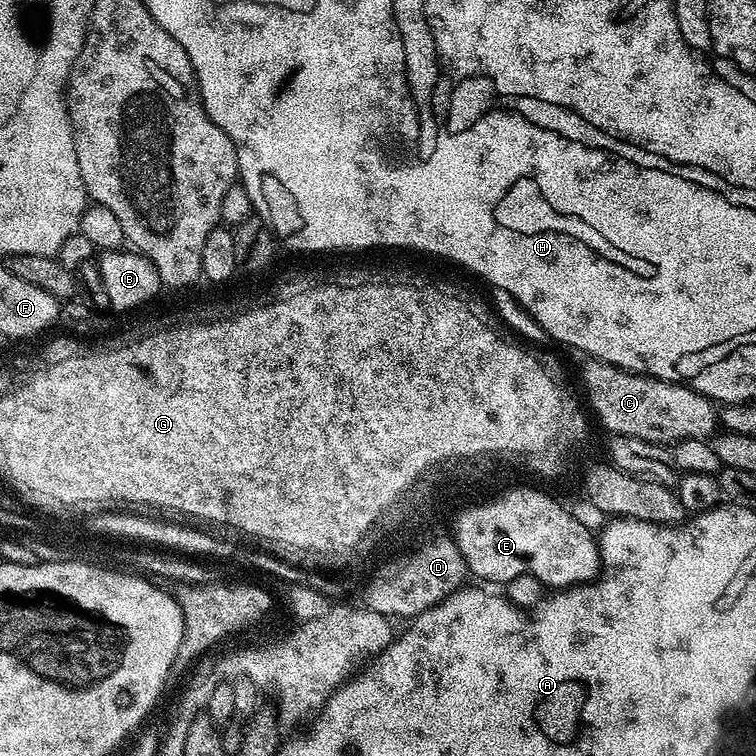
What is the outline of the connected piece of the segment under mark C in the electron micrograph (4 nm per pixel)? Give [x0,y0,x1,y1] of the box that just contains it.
[584,359,718,446]

